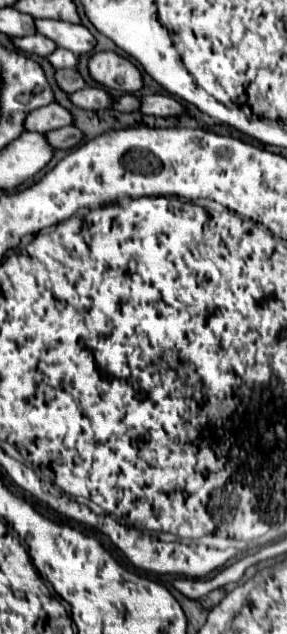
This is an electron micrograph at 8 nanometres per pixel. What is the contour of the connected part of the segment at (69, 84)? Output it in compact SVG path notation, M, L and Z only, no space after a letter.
M56 70L56 80L58 80L60 88L70 94L88 86L78 70Z

